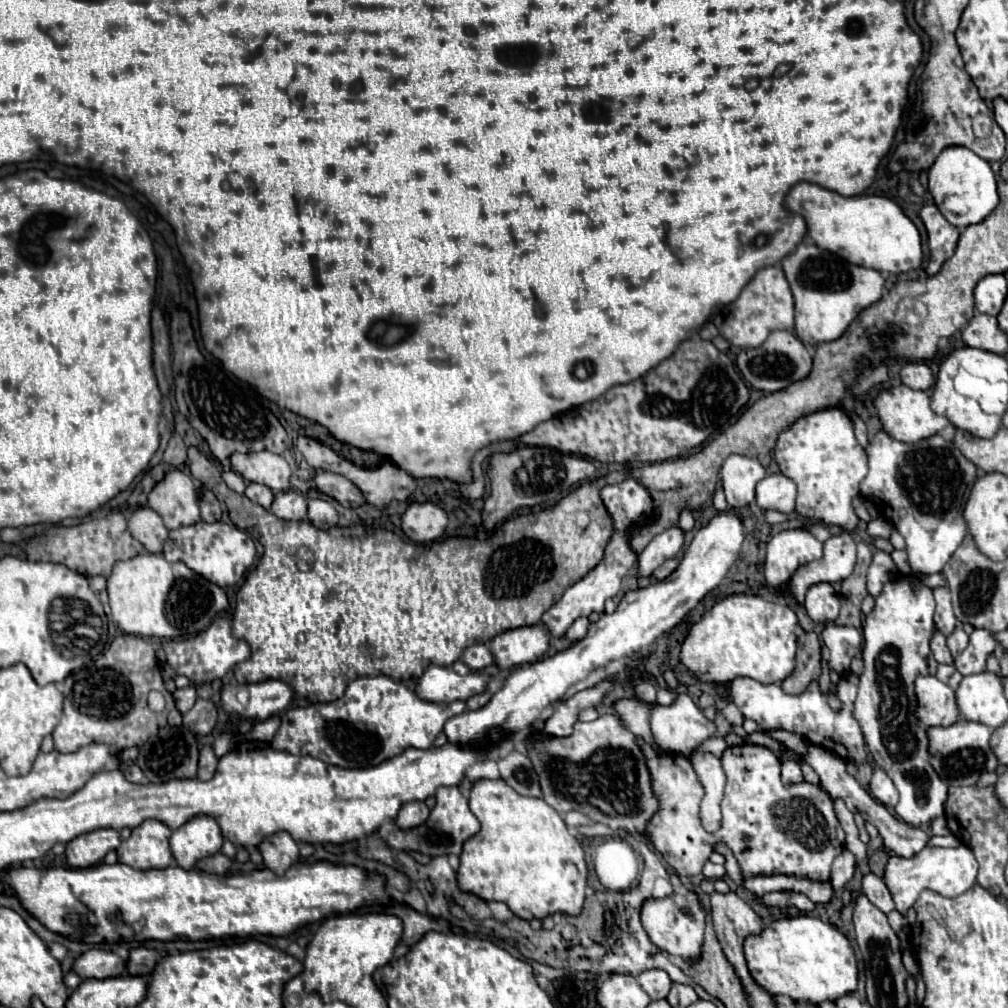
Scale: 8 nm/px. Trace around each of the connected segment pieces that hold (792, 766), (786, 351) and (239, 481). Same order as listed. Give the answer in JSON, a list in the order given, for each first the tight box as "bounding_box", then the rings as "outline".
[{"bounding_box":[782,762,804,786],"outline":[[[782,762],[782,782],[788,786],[788,784],[796,784],[796,782],[802,782],[804,776],[802,776],[802,770],[796,762]]]},{"bounding_box":[736,330,812,392],"outline":[[[774,330],[766,342],[758,348],[748,348],[742,350],[736,356],[736,364],[742,372],[742,376],[756,388],[762,392],[776,392],[782,390],[786,386],[790,386],[796,380],[802,380],[808,376],[810,368],[812,368],[812,356],[806,350],[806,346],[798,340],[796,334],[788,332],[788,330]]]},{"bounding_box":[222,472,246,494],"outline":[[[224,472],[222,478],[224,478],[224,482],[228,484],[230,490],[234,490],[234,492],[238,492],[238,494],[244,494],[246,482],[244,482],[244,478],[242,478],[240,474],[236,474],[236,472]]]}]

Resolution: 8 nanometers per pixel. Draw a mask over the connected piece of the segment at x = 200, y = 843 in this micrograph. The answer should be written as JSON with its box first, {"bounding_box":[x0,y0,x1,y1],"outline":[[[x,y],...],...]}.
{"bounding_box":[170,816,222,868],"outline":[[[196,816],[170,836],[170,850],[180,868],[194,868],[200,858],[220,852],[222,836],[214,818]]]}

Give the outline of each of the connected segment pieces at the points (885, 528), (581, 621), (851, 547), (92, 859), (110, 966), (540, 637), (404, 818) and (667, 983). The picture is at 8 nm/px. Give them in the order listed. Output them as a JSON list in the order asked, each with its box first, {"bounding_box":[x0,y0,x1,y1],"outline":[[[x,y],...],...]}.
[{"bounding_box":[868,518,892,538],"outline":[[[876,518],[868,524],[868,534],[872,538],[890,538],[890,532],[892,532],[892,522],[886,520],[886,518]]]},{"bounding_box":[566,618,588,642],"outline":[[[578,618],[568,630],[566,630],[566,638],[570,640],[570,642],[578,642],[578,640],[582,640],[584,636],[586,636],[586,632],[588,632],[588,618]]]},{"bounding_box":[790,532,856,604],"outline":[[[840,532],[830,536],[824,542],[824,556],[814,560],[792,576],[790,580],[790,594],[802,604],[804,594],[812,584],[820,582],[840,582],[850,576],[856,564],[856,542],[850,532]]]},{"bounding_box":[66,828,120,868],"outline":[[[112,828],[92,830],[66,844],[66,858],[72,868],[88,868],[100,864],[110,850],[120,846],[120,832]]]},{"bounding_box":[74,950,126,978],"outline":[[[88,950],[74,962],[74,972],[82,978],[112,978],[122,976],[126,960],[110,950]]]},{"bounding_box":[490,622,550,668],"outline":[[[542,622],[506,630],[496,638],[492,638],[490,642],[490,650],[494,654],[498,668],[512,668],[536,662],[548,652],[548,648],[550,648],[550,632]]]},{"bounding_box":[396,802,430,830],"outline":[[[410,802],[404,804],[398,818],[396,818],[396,826],[402,830],[410,830],[416,826],[422,826],[430,816],[430,810],[424,802]]]},{"bounding_box":[636,968,672,1000],"outline":[[[652,968],[652,970],[640,972],[636,978],[638,978],[638,984],[648,992],[648,996],[652,1000],[666,998],[670,988],[672,988],[670,976],[664,970],[660,970],[660,968]]]}]

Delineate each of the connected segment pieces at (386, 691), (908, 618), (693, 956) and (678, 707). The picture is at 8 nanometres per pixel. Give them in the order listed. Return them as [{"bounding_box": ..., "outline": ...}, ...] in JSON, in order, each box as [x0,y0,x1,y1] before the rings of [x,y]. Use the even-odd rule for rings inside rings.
[{"bounding_box":[270,676,464,768],"outline":[[[388,676],[358,678],[348,684],[342,698],[330,702],[330,708],[322,710],[322,704],[288,708],[270,746],[286,752],[298,750],[340,768],[368,768],[402,754],[406,748],[430,748],[444,722],[464,710],[464,702],[426,702]]]},{"bounding_box":[854,576,948,826],"outline":[[[906,576],[886,582],[886,588],[876,596],[874,610],[864,620],[864,672],[860,674],[858,698],[854,702],[854,718],[858,720],[866,746],[874,762],[894,780],[900,802],[896,814],[912,824],[922,826],[938,816],[944,816],[948,786],[940,780],[930,764],[926,726],[920,724],[914,696],[916,676],[936,674],[938,662],[930,650],[934,624],[934,594],[932,588]]]},{"bounding_box":[642,890,710,964],"outline":[[[690,890],[678,892],[660,900],[646,900],[642,906],[642,926],[650,940],[662,950],[672,956],[680,956],[686,964],[698,962],[698,956],[702,956],[702,944],[704,944],[704,928],[706,928],[706,916],[710,914],[708,908],[704,908],[698,902],[698,896]]]},{"bounding_box":[650,694,716,756],"outline":[[[676,694],[674,704],[670,704],[670,706],[656,704],[652,708],[650,728],[652,728],[652,734],[658,742],[658,746],[664,752],[678,752],[682,756],[690,756],[696,746],[700,746],[702,742],[706,742],[708,738],[712,738],[716,734],[716,724],[712,720],[704,718],[704,714],[698,710],[698,706],[692,702],[692,698],[688,694]]]}]

